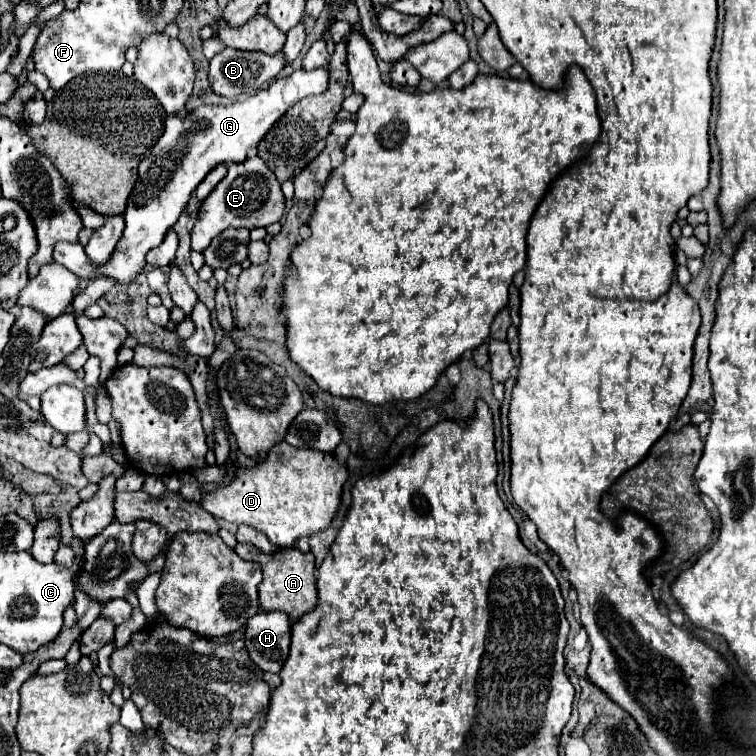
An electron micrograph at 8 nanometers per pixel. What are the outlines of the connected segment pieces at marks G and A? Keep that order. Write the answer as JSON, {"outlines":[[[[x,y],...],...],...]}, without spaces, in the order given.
{"outlines":[[[[317,68],[317,70],[297,70],[287,78],[277,78],[273,80],[267,88],[255,92],[253,96],[249,96],[243,102],[235,102],[229,106],[223,104],[205,104],[199,106],[197,110],[193,110],[191,114],[187,114],[187,118],[179,118],[179,116],[167,116],[165,118],[165,128],[161,138],[157,140],[157,146],[153,146],[149,150],[149,156],[145,156],[139,164],[139,178],[133,186],[133,192],[129,196],[127,202],[127,210],[125,210],[125,230],[123,236],[117,244],[117,250],[113,252],[113,258],[105,264],[105,266],[89,266],[89,260],[85,258],[85,250],[81,244],[71,244],[71,242],[59,242],[53,250],[53,260],[61,266],[65,266],[67,270],[71,270],[75,276],[79,276],[81,280],[93,280],[97,276],[107,276],[107,278],[115,278],[119,284],[131,282],[133,278],[137,278],[141,274],[141,270],[145,268],[145,254],[155,248],[167,234],[167,230],[179,220],[181,212],[185,210],[193,190],[199,186],[199,182],[217,166],[217,164],[233,164],[233,162],[243,162],[249,154],[249,150],[257,148],[257,144],[263,140],[263,136],[267,134],[267,130],[285,114],[287,108],[291,108],[293,104],[297,104],[301,98],[309,96],[309,94],[321,94],[325,92],[327,86],[327,68]]],[[[237,544],[235,552],[243,560],[259,562],[263,568],[263,582],[259,584],[259,602],[263,610],[281,610],[287,612],[291,620],[299,620],[305,612],[317,606],[317,588],[315,588],[315,558],[311,552],[301,552],[299,548],[283,548],[277,554],[267,556],[253,544]]]]}

